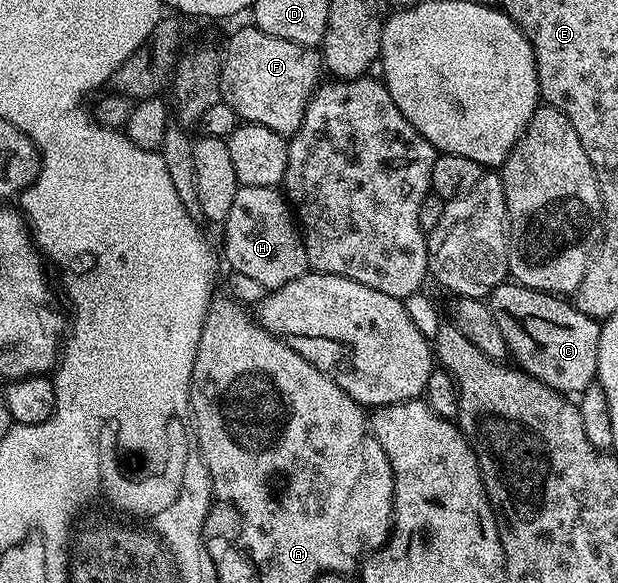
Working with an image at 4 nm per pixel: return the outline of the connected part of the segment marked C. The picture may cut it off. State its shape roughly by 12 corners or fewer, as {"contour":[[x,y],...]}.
{"contour":[[501,282],[507,351],[567,396],[595,385],[602,331],[565,297]]}

